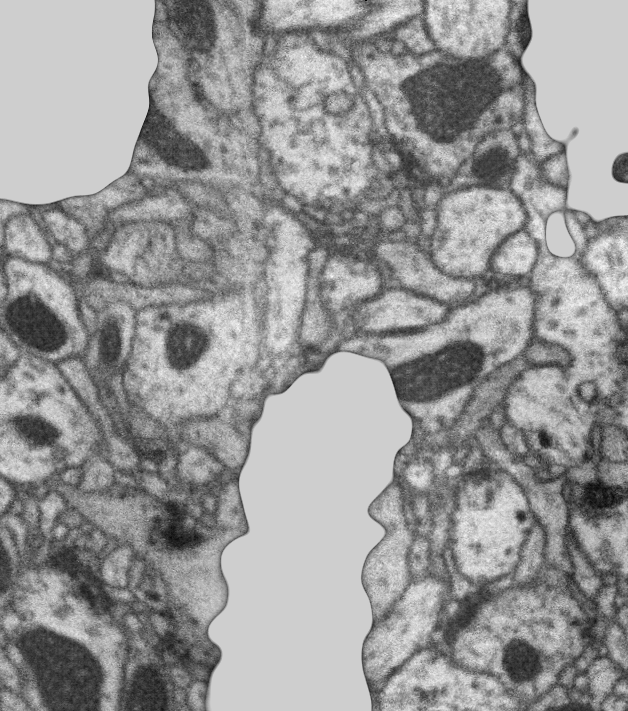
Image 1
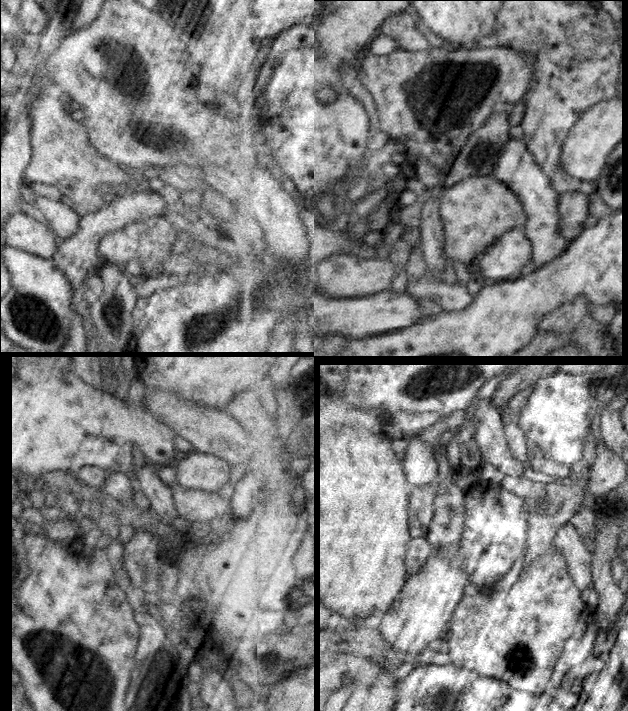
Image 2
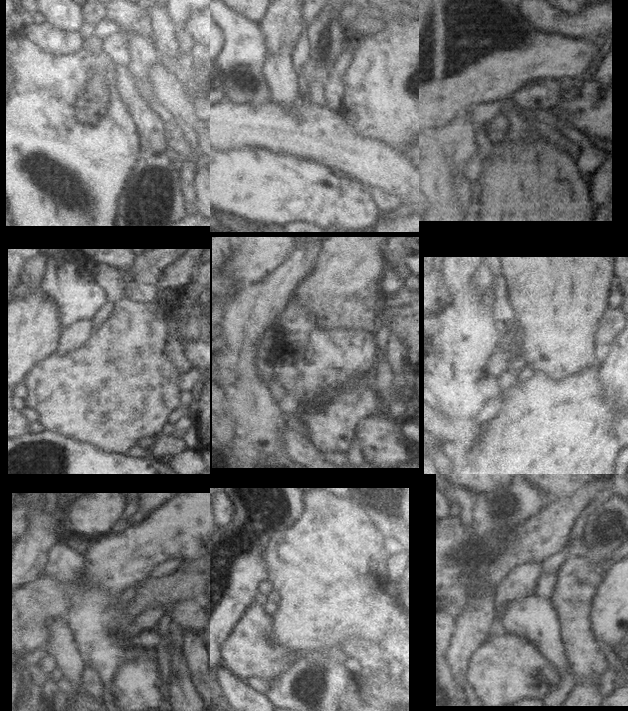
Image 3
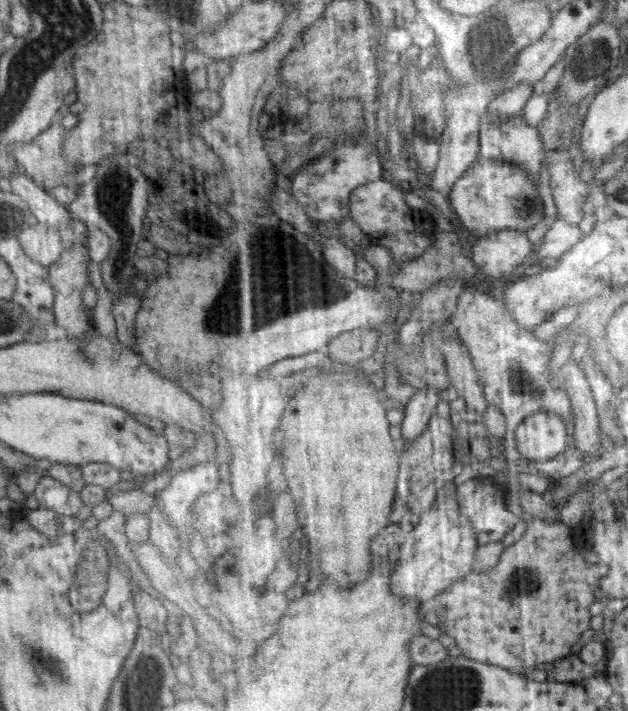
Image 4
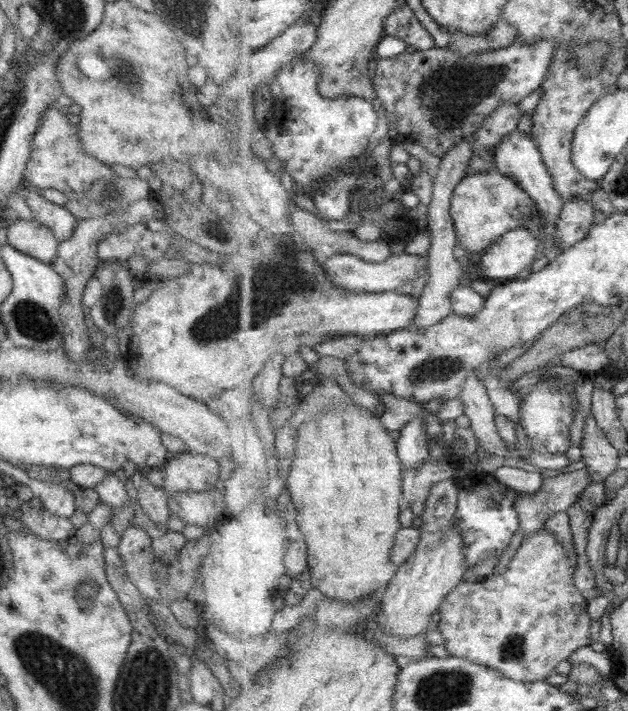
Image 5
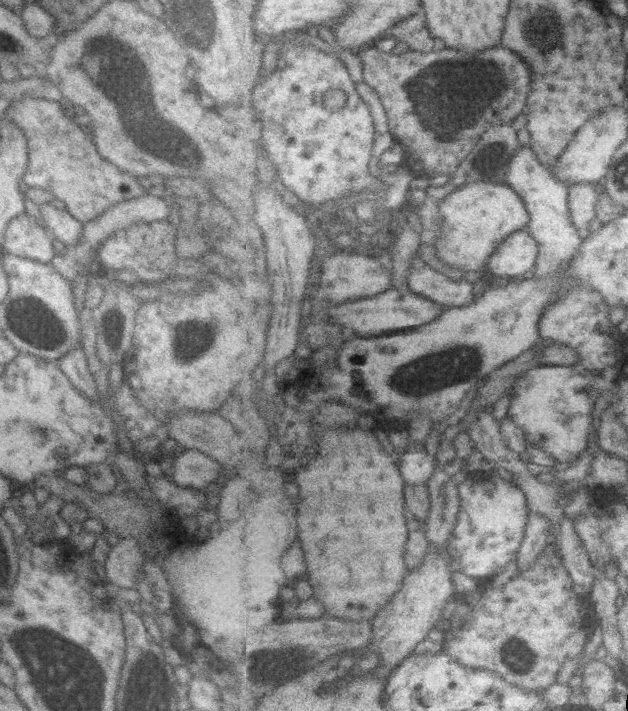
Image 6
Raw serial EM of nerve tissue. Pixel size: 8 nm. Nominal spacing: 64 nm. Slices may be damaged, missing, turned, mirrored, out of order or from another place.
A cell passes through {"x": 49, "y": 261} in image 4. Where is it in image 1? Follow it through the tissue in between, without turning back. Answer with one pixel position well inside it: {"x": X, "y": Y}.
{"x": 24, "y": 239}

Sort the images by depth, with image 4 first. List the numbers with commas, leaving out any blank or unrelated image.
4, 3, 5, 2, 6, 1

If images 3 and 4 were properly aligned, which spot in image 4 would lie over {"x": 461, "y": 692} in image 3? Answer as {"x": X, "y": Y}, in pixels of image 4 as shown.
{"x": 445, "y": 223}

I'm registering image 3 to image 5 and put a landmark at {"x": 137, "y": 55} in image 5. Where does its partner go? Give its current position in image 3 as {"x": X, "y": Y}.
{"x": 336, "y": 543}

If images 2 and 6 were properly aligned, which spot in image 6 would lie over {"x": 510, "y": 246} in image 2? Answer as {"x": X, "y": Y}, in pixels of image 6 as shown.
{"x": 517, "y": 246}

